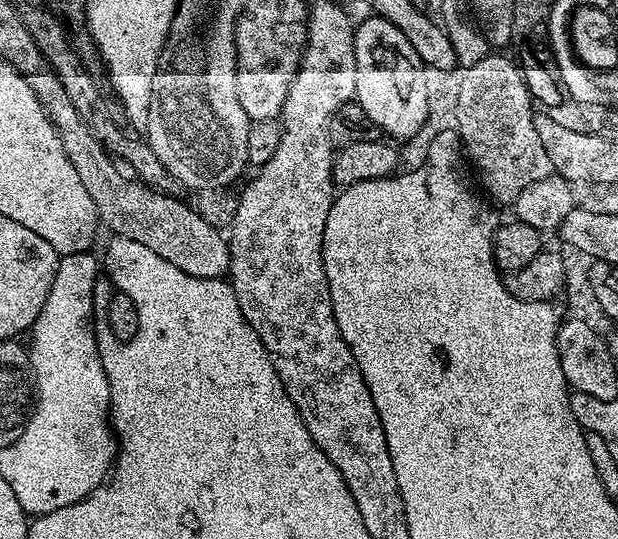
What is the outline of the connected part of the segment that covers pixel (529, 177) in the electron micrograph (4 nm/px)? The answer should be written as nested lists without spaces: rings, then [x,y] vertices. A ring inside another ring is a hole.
[[[491,53],[476,61],[475,65],[463,68],[461,73],[456,83],[457,103],[454,108],[454,125],[462,139],[465,154],[473,174],[475,171],[485,189],[483,192],[506,205],[513,204],[516,197],[529,185],[553,174],[548,153],[545,152],[544,145],[537,136],[534,119],[536,113],[530,91],[523,81],[521,68],[513,58],[508,59],[502,56],[502,53]]]

